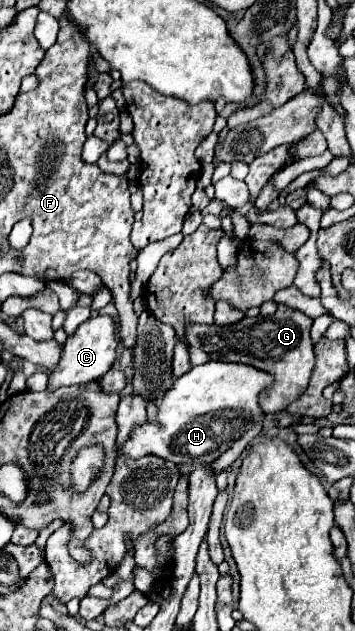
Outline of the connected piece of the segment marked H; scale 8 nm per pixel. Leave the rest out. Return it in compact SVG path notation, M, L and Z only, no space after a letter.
M210 361L192 367L186 375L174 381L170 391L166 391L162 403L158 405L156 421L148 419L148 423L136 427L130 433L122 453L134 459L150 453L172 461L178 467L210 463L228 451L232 443L240 439L250 427L264 423L266 413L258 403L258 395L266 391L270 383L274 383L272 375L266 375L266 371L258 371L256 367L248 365Z

